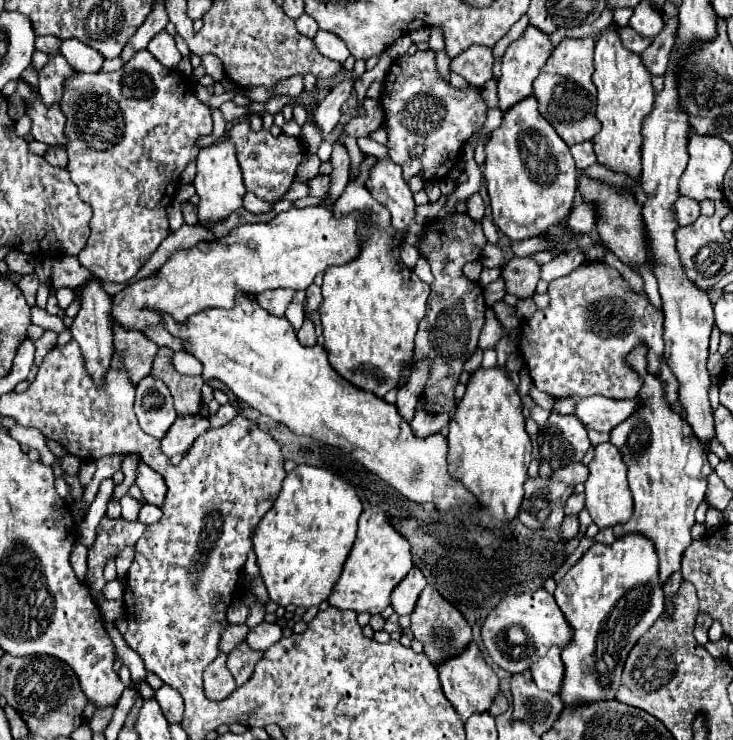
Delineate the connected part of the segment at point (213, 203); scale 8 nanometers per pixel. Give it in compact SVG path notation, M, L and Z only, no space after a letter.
M225 139L219 145L209 145L199 151L197 175L195 175L193 187L199 195L197 217L199 217L201 225L213 225L213 223L225 221L233 211L237 211L241 207L243 195L245 195L245 185L243 185L239 163L235 159L235 151L233 151L229 139Z

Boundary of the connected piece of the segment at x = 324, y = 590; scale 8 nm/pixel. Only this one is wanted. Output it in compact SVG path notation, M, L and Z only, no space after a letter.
M297 465L287 473L275 505L259 521L253 549L271 601L281 607L313 607L331 595L353 547L361 501L355 489L327 469Z

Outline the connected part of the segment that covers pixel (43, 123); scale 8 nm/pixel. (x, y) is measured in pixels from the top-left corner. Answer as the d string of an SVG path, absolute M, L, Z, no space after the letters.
M35 95L35 101L27 105L27 115L33 119L31 135L47 143L49 147L67 147L69 139L65 137L65 115L59 107L43 107L39 103L39 95Z

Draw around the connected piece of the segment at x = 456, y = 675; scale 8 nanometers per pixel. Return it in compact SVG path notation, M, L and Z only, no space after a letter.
M471 643L467 647L467 651L457 655L455 659L439 663L437 671L439 671L441 685L443 685L443 693L449 699L449 703L455 707L455 711L463 723L475 713L489 711L493 699L499 695L499 679L495 675L495 671L483 661L479 647L475 643Z

